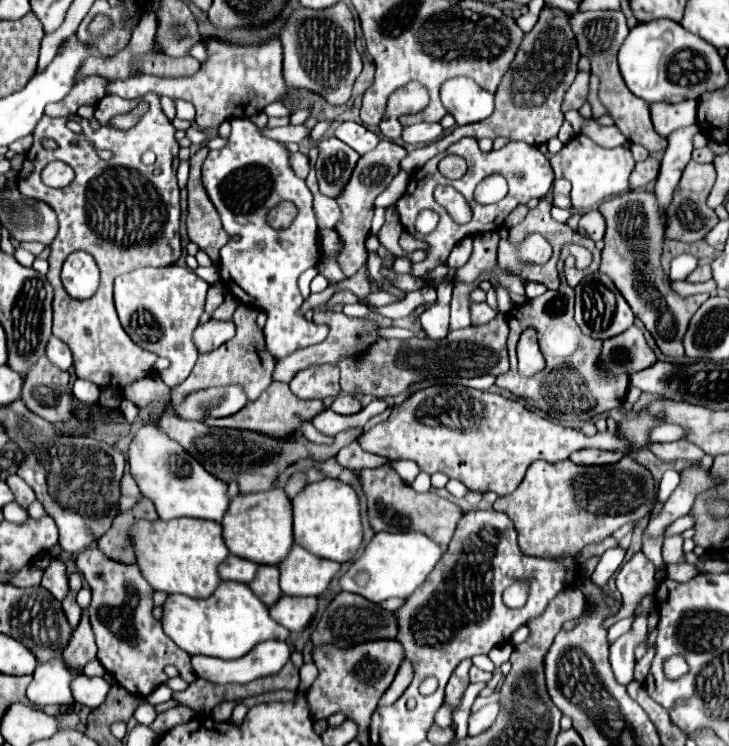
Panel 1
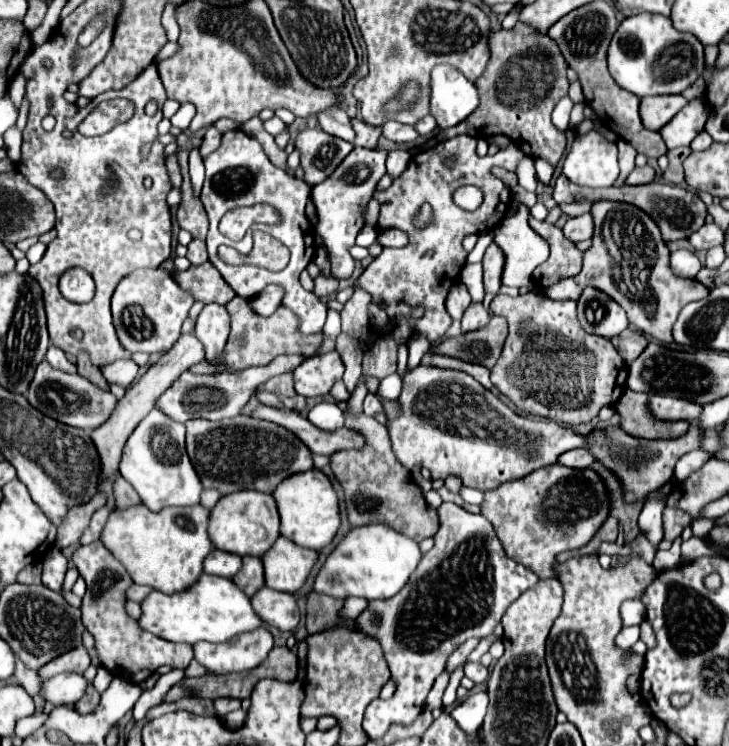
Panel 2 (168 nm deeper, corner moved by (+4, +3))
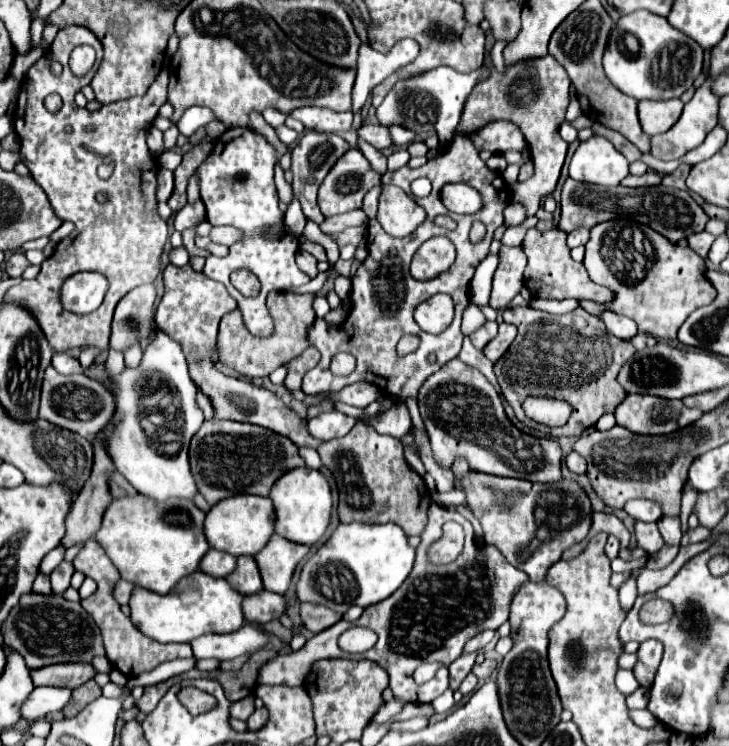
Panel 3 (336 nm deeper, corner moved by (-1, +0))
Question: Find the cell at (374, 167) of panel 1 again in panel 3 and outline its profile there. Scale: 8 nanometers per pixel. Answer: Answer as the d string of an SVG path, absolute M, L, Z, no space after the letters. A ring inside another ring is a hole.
M351 148L327 174L319 188L319 208L325 218L361 208L363 196L379 184L381 174L371 168L367 158Z

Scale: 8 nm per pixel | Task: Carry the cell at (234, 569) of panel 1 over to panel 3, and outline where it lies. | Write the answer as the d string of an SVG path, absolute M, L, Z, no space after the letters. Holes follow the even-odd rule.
M211 548L207 552L207 556L203 556L201 572L211 574L211 576L217 576L217 578L225 578L225 576L229 576L235 570L235 564L237 564L237 558L235 556Z

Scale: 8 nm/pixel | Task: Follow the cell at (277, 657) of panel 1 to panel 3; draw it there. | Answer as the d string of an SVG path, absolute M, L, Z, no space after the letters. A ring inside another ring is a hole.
M253 624L231 634L205 634L191 642L195 658L233 660L243 654L255 654L269 644L269 636Z

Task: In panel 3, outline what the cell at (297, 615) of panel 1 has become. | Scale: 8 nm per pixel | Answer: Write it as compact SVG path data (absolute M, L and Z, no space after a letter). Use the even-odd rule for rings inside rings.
M261 590L243 600L243 614L253 624L267 624L269 620L279 620L287 610L287 602L281 594Z

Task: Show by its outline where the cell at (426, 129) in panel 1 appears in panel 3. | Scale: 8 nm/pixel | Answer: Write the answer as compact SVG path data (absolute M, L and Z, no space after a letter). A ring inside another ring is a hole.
M365 124L357 130L357 134L361 138L365 138L369 144L373 144L377 150L385 150L389 146L393 146L393 140L391 140L391 134L389 134L389 128L387 126L381 126L381 124Z

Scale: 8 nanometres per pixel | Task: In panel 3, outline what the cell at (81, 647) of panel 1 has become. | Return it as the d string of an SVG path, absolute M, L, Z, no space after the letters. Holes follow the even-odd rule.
M53 664L31 670L35 686L67 686L77 688L95 676L91 664Z

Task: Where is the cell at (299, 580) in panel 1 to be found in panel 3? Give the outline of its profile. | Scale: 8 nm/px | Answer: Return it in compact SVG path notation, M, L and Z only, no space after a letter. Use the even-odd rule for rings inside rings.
M273 534L267 546L255 554L265 590L285 594L291 586L291 578L299 560L305 558L307 552L309 546L295 544L279 534Z

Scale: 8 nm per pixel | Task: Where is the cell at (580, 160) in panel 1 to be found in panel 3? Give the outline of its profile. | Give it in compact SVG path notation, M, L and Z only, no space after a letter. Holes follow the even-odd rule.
M591 136L581 142L569 164L569 176L573 180L601 186L617 186L627 174L627 158L601 136Z

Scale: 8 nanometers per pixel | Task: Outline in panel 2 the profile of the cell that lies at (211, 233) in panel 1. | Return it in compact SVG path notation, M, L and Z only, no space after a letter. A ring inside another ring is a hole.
M178 151L178 165L180 165L180 171L182 171L182 201L178 205L178 211L176 211L176 219L178 219L178 225L186 231L192 233L192 237L196 239L206 239L206 233L208 233L208 217L206 217L206 211L202 209L202 203L200 199L196 199L192 195L192 185L190 185L190 175L188 175L188 153L190 151Z

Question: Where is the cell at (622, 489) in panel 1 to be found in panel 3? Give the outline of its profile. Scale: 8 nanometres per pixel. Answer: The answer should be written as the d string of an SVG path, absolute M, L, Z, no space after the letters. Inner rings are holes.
M469 472L461 480L467 506L483 526L483 540L501 550L507 562L523 570L529 580L545 580L547 570L561 558L561 552L581 542L591 528L591 504L577 480L563 478L555 484L539 484L517 478Z

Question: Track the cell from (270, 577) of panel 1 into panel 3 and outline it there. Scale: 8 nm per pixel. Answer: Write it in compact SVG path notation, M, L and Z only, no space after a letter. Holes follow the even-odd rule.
M239 556L237 568L233 574L227 576L227 582L243 596L263 590L261 574L259 574L259 568L257 568L257 562L253 556Z

